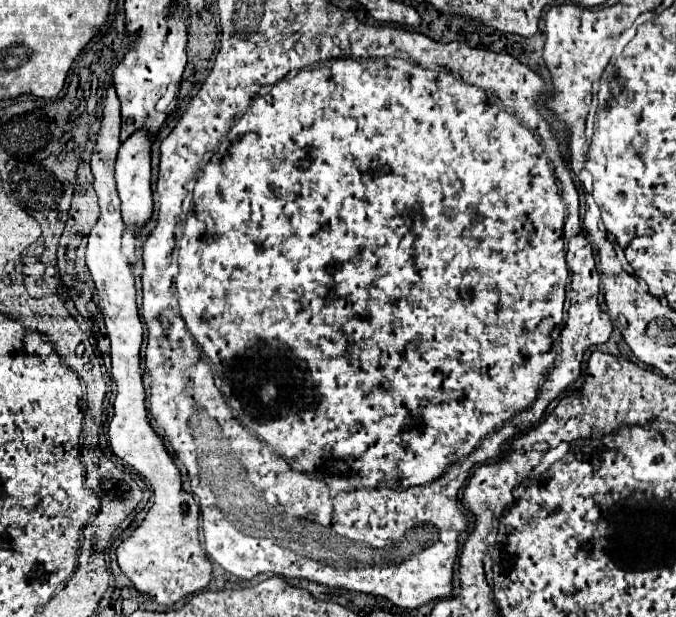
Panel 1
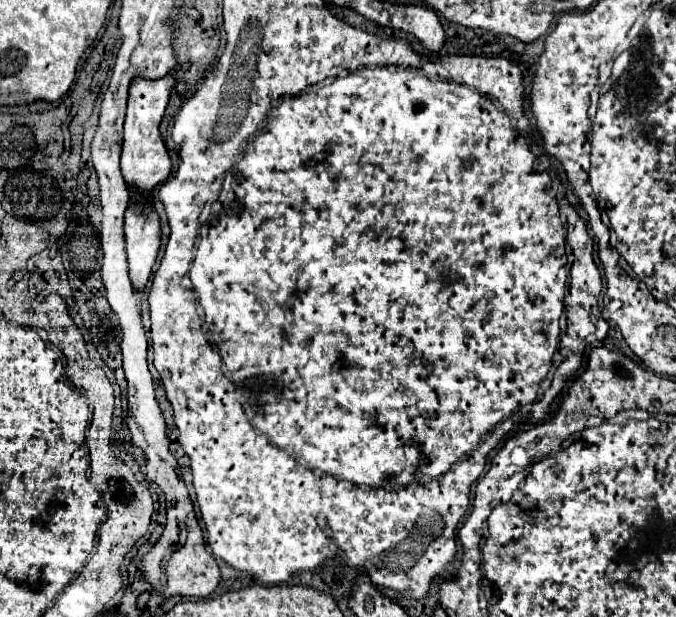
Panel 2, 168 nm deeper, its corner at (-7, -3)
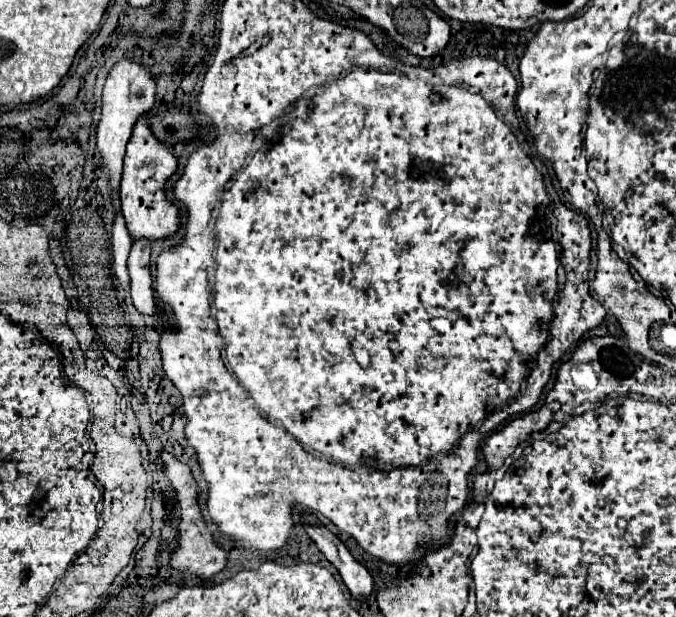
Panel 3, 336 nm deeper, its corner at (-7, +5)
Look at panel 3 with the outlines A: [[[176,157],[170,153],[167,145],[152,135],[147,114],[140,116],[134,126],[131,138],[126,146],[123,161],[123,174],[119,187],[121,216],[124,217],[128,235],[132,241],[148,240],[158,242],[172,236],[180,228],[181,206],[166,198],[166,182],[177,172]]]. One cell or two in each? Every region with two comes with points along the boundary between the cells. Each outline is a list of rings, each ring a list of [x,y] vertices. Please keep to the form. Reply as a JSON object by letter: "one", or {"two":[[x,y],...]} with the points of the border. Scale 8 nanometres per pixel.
{"A":"one"}

